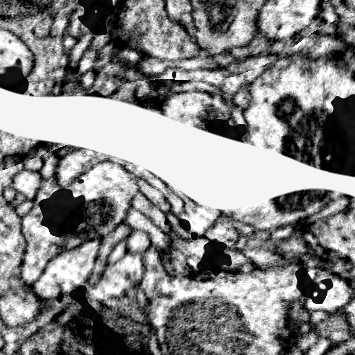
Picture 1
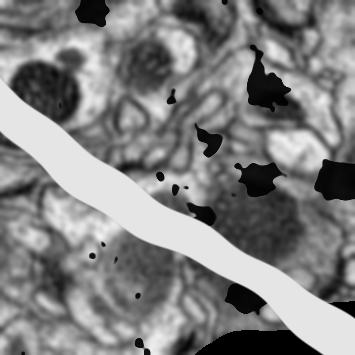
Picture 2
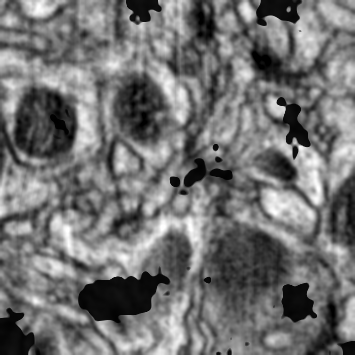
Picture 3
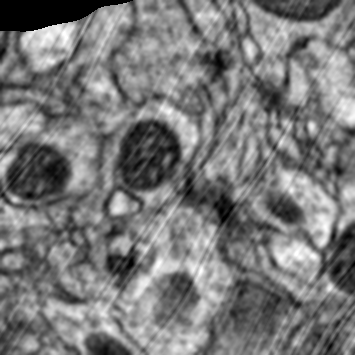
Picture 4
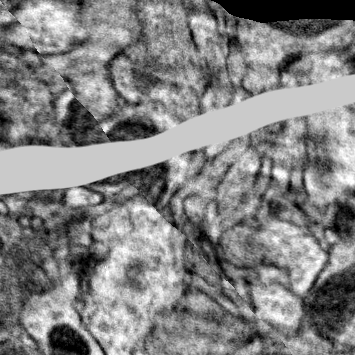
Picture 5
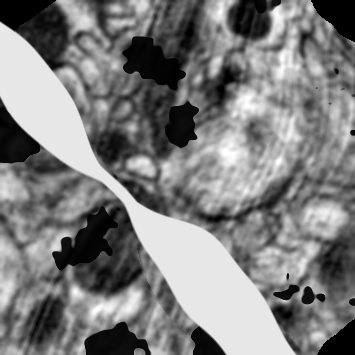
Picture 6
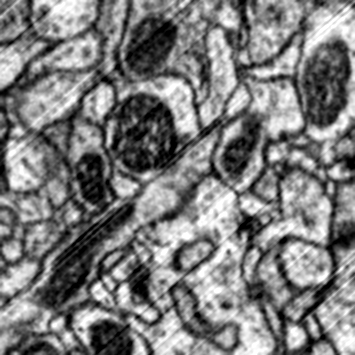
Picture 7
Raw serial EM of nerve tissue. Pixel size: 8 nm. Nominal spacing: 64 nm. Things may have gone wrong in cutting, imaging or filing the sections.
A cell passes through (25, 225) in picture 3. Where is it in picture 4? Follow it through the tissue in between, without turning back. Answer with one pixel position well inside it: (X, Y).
(11, 262)

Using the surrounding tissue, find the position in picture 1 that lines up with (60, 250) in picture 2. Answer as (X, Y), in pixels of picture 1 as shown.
(282, 314)

